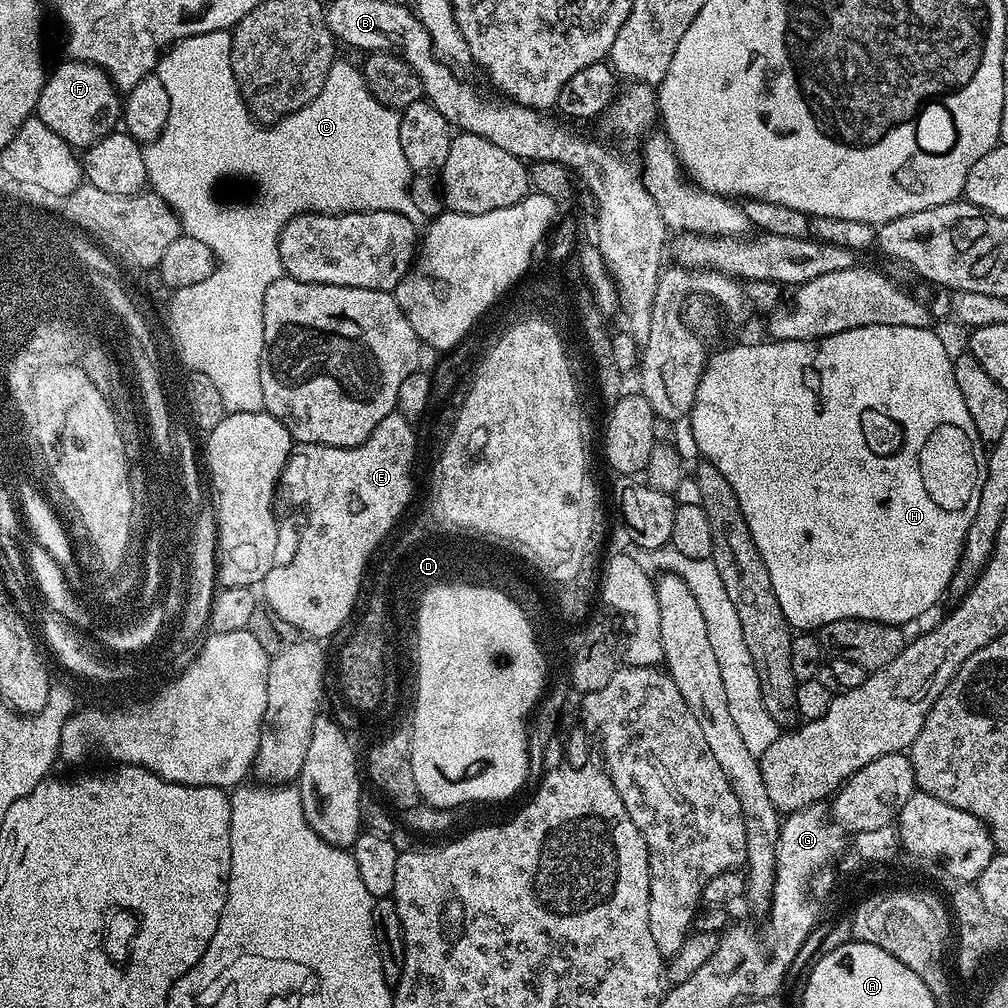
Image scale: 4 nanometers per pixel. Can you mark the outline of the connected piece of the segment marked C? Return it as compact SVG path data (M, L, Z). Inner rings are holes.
M227 31L207 32L197 36L187 36L179 40L164 53L159 64L154 69L154 75L166 86L166 94L170 94L170 114L162 134L144 148L144 161L148 171L148 184L151 191L167 202L180 218L180 227L186 224L284 224L291 216L300 212L397 212L413 222L421 219L418 206L414 206L414 198L410 198L408 183L412 181L413 173L406 162L406 154L402 154L402 138L400 137L400 112L388 108L370 94L364 81L363 71L352 64L347 64L343 58L333 63L330 74L324 83L324 89L305 108L289 116L283 116L271 126L261 126L252 119L244 97L234 78L232 69L232 38Z

